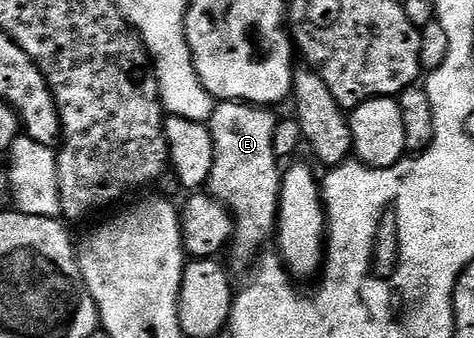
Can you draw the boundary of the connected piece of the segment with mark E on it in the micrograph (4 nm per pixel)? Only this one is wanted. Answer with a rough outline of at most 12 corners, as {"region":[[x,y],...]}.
{"region":[[216,103],[206,187],[258,261],[283,187],[272,109]]}

